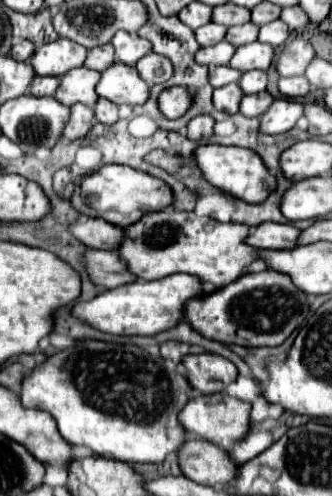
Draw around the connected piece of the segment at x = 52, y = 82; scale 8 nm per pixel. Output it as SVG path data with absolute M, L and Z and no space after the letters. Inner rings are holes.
M36 77L30 85L30 93L36 97L54 95L58 85L60 85L60 77Z

